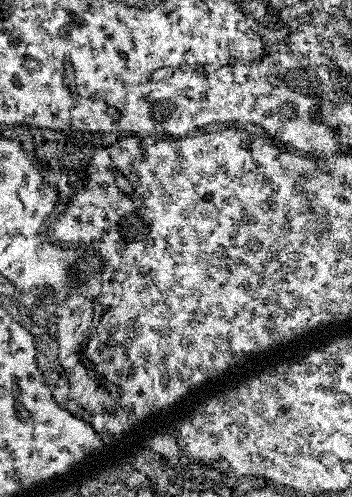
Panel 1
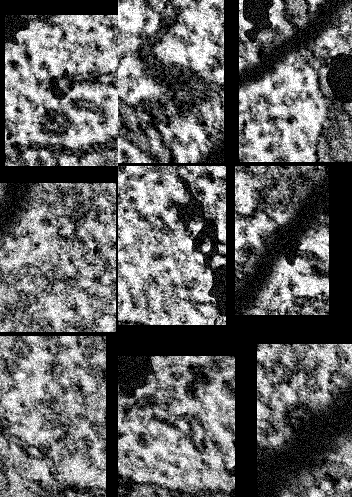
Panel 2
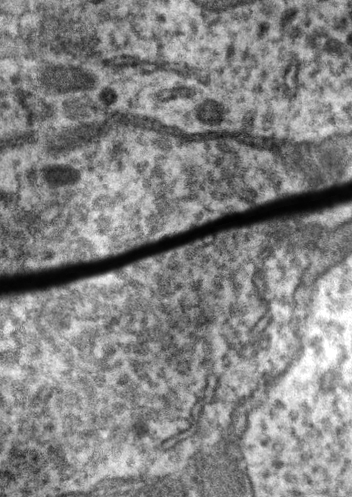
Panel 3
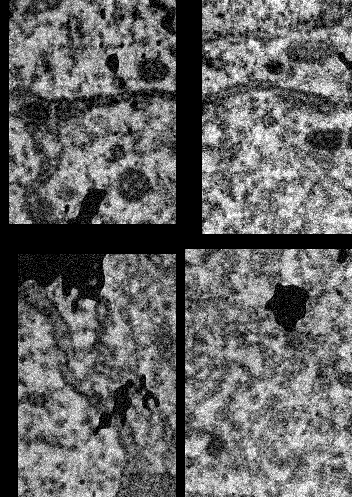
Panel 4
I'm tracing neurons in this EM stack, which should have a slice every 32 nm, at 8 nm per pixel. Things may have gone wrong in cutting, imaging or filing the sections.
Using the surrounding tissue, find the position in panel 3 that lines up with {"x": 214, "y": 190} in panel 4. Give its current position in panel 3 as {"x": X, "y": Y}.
{"x": 169, "y": 224}

